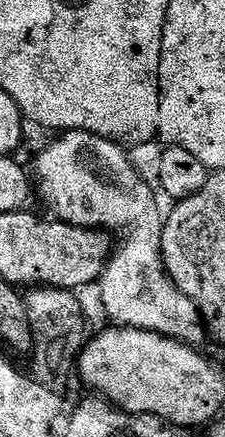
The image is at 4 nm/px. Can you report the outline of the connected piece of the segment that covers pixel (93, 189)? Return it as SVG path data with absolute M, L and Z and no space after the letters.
M64 132L40 154L35 160L33 180L37 185L37 196L47 203L52 217L62 220L64 224L72 224L78 228L92 230L106 230L108 233L120 232L123 237L119 245L114 245L107 267L104 268L101 279L98 281L99 296L103 299L103 308L112 325L121 328L136 328L149 330L170 340L180 340L183 344L199 346L202 340L208 339L207 329L203 323L197 306L171 280L167 267L163 265L163 225L164 213L159 213L159 204L155 201L156 189L146 184L139 177L137 169L131 165L131 160L118 144L101 138L97 134L88 132Z

